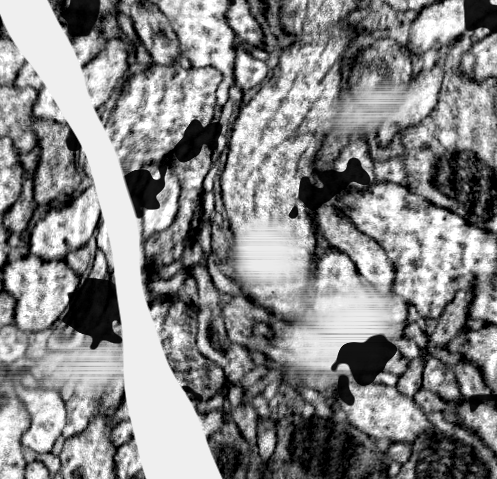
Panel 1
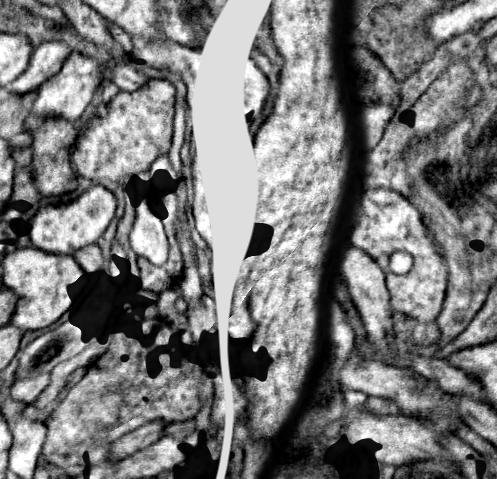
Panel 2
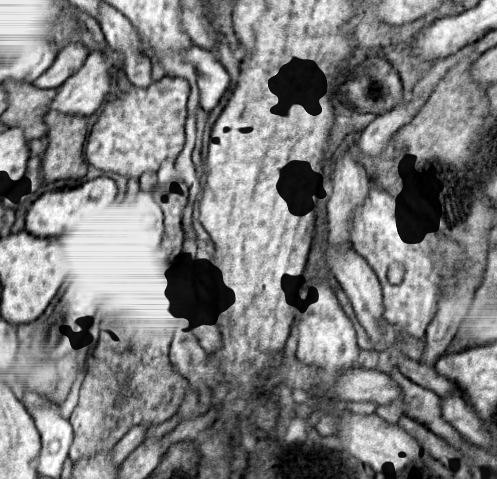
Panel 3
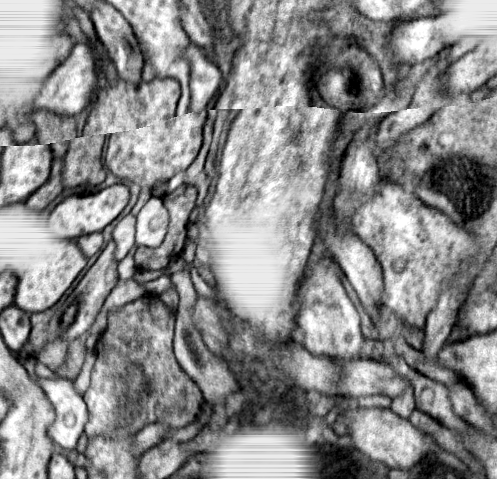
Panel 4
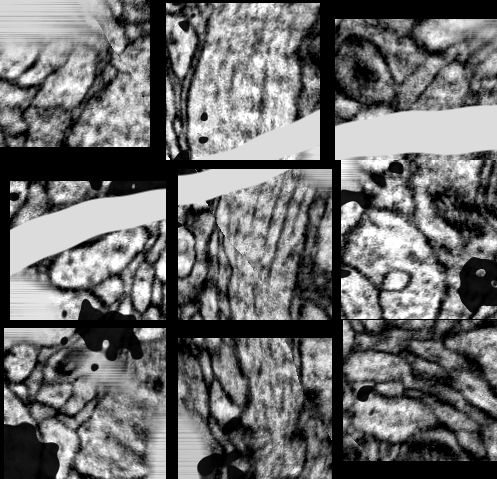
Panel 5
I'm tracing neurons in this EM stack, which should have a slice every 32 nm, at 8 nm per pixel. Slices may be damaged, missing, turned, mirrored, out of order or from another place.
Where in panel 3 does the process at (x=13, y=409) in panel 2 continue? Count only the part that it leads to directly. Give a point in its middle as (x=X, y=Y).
(x=30, y=399)

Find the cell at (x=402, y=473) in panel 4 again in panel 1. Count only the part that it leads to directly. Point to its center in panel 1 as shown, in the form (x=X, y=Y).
(x=398, y=451)

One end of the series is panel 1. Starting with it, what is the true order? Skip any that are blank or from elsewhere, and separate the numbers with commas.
1, 4, 3, 5, 2

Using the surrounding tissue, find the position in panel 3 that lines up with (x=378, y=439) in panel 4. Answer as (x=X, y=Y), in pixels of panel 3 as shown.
(x=364, y=441)

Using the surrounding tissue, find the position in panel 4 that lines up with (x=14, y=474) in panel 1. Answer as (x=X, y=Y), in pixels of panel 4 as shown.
(x=39, y=464)

